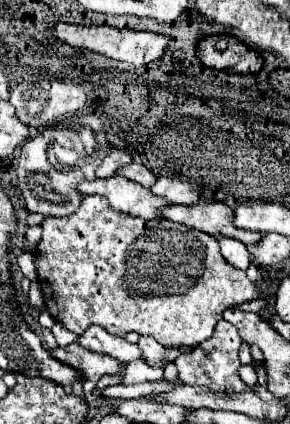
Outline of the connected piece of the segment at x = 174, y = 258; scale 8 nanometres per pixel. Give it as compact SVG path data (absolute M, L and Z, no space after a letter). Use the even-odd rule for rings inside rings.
M100 194L84 196L78 212L70 218L46 218L34 256L46 310L56 322L76 334L84 334L92 324L98 324L112 336L124 336L134 330L142 336L154 336L162 346L198 346L210 338L226 308L256 300L262 294L244 270L232 268L224 260L214 236L164 218L144 220L120 214Z

